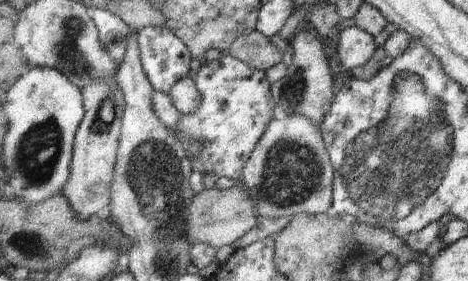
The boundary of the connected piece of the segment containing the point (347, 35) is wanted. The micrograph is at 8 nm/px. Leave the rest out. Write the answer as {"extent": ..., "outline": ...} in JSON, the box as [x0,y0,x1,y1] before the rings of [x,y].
{"extent":[337,27,374,70],"outline":[[[346,27],[338,33],[337,55],[342,67],[350,70],[360,67],[370,59],[374,43],[368,32],[358,27]]]}

